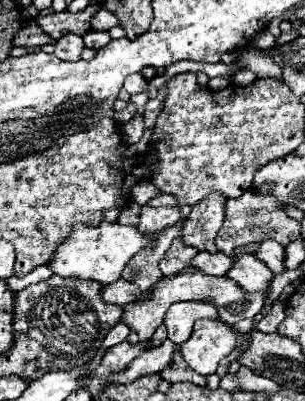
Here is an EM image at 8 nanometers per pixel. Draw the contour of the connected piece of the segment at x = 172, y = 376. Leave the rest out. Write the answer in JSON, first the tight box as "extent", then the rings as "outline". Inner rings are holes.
{"extent":[159,347,207,385],"outline":[[[179,347],[173,351],[171,363],[169,363],[159,375],[161,375],[165,381],[169,381],[169,383],[191,381],[191,383],[197,383],[197,385],[207,385],[207,377],[195,373],[195,371],[183,361],[183,355],[179,353]]]}

